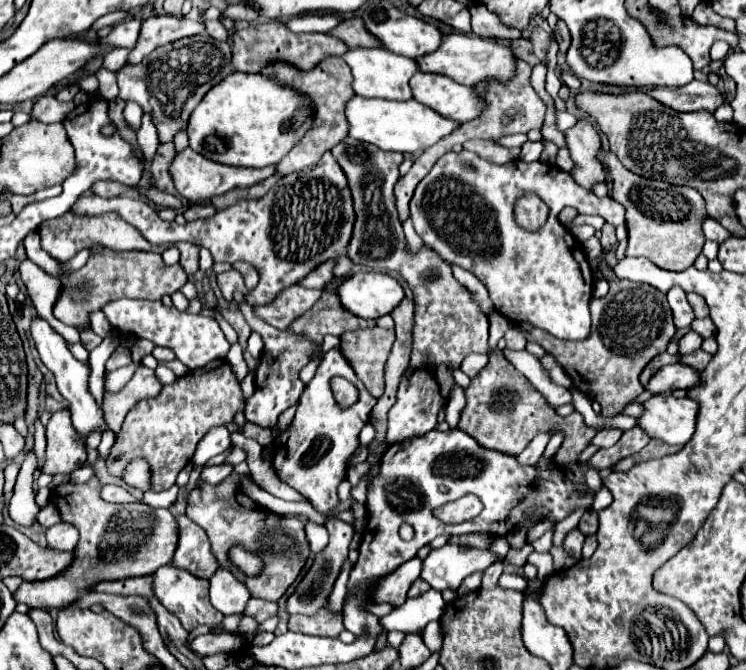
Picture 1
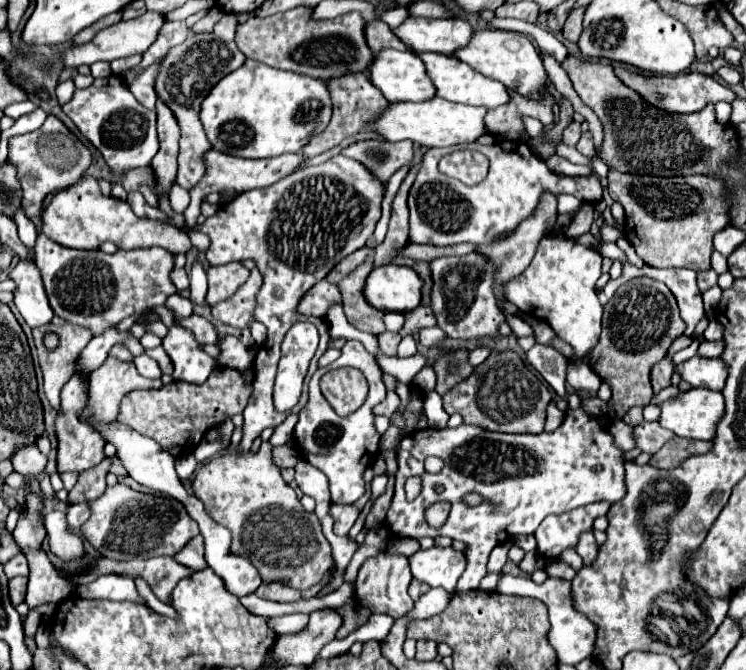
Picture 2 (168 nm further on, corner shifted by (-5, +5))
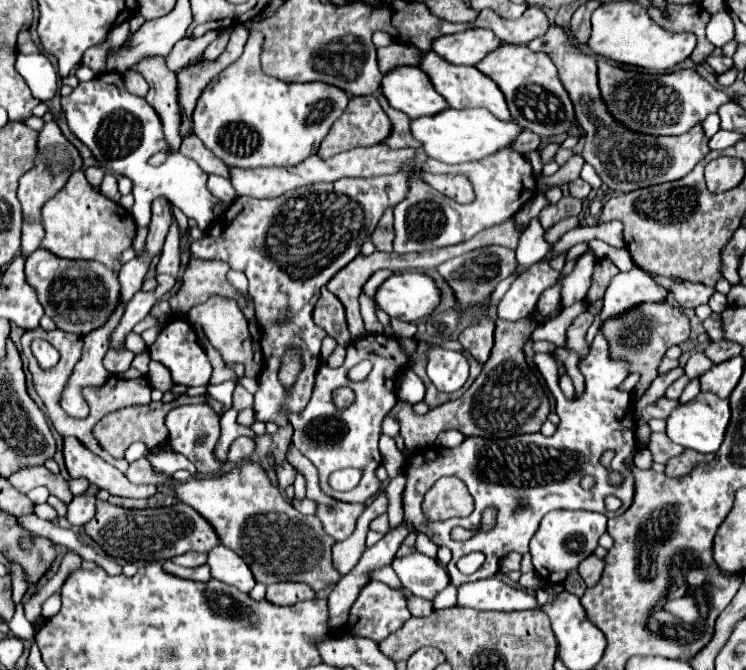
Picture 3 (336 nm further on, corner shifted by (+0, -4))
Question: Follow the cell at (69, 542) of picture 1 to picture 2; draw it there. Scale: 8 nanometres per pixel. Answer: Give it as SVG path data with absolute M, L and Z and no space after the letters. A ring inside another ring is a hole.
M79 502L79 504L69 506L69 510L67 510L67 522L69 522L69 528L77 532L89 516L91 516L89 502Z

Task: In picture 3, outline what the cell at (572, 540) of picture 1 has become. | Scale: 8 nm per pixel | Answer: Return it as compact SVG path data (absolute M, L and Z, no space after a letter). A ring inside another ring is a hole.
M590 555L590 557L586 557L586 559L580 563L578 573L582 575L584 583L586 583L588 587L592 587L592 585L598 583L598 579L600 579L600 575L602 575L602 569L604 569L604 561L598 559L596 555Z

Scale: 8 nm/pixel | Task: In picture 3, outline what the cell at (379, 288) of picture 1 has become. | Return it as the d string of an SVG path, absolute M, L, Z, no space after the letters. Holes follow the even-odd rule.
M394 273L386 279L374 295L376 307L388 313L392 319L418 321L428 317L438 301L438 289L434 281L424 273Z

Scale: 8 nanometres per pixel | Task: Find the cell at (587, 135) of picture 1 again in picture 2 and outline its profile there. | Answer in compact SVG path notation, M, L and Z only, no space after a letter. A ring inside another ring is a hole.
M583 132L583 136L581 136L581 140L577 142L577 146L575 146L581 154L585 154L585 156L595 156L595 146L593 146L593 138L591 138L591 134L589 132Z

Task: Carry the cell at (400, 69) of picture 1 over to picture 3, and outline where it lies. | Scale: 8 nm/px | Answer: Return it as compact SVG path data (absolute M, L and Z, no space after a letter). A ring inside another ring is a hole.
M400 65L384 73L380 89L388 103L404 111L410 119L436 115L448 107L444 97L434 91L426 73L420 73L414 65Z

